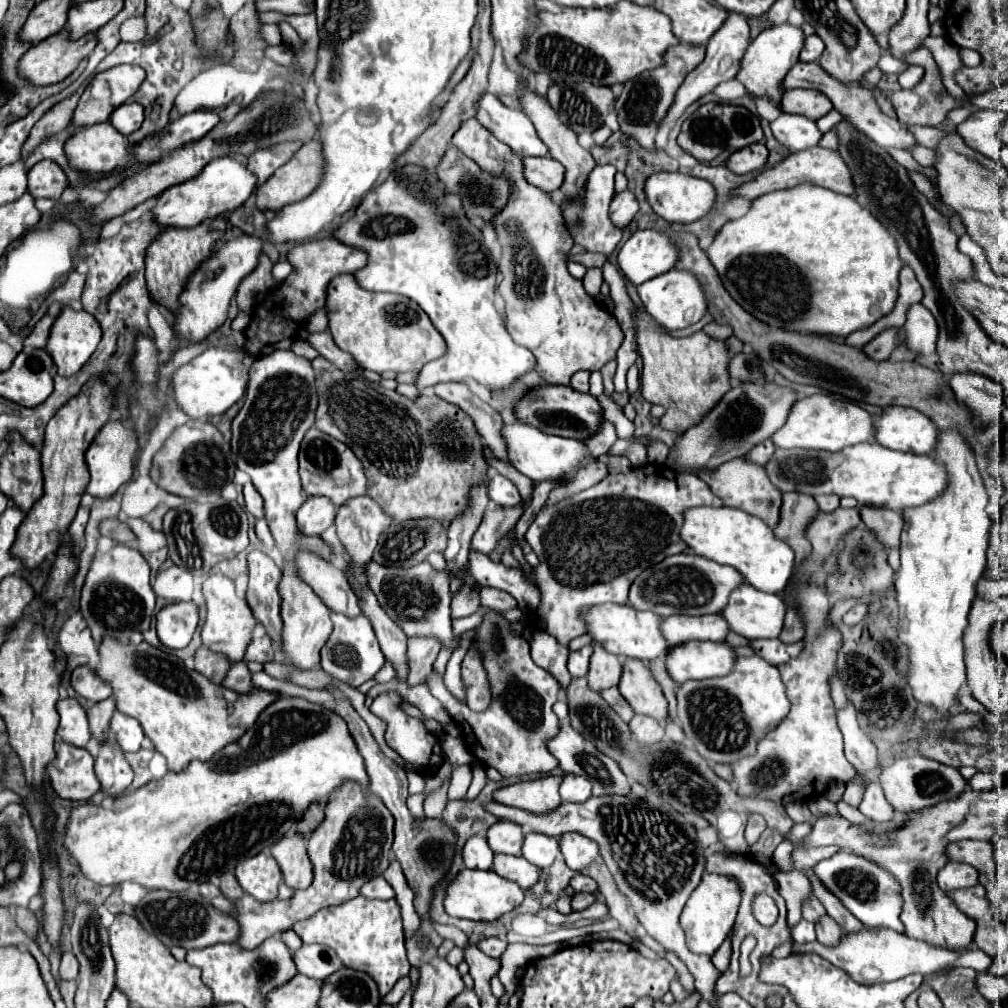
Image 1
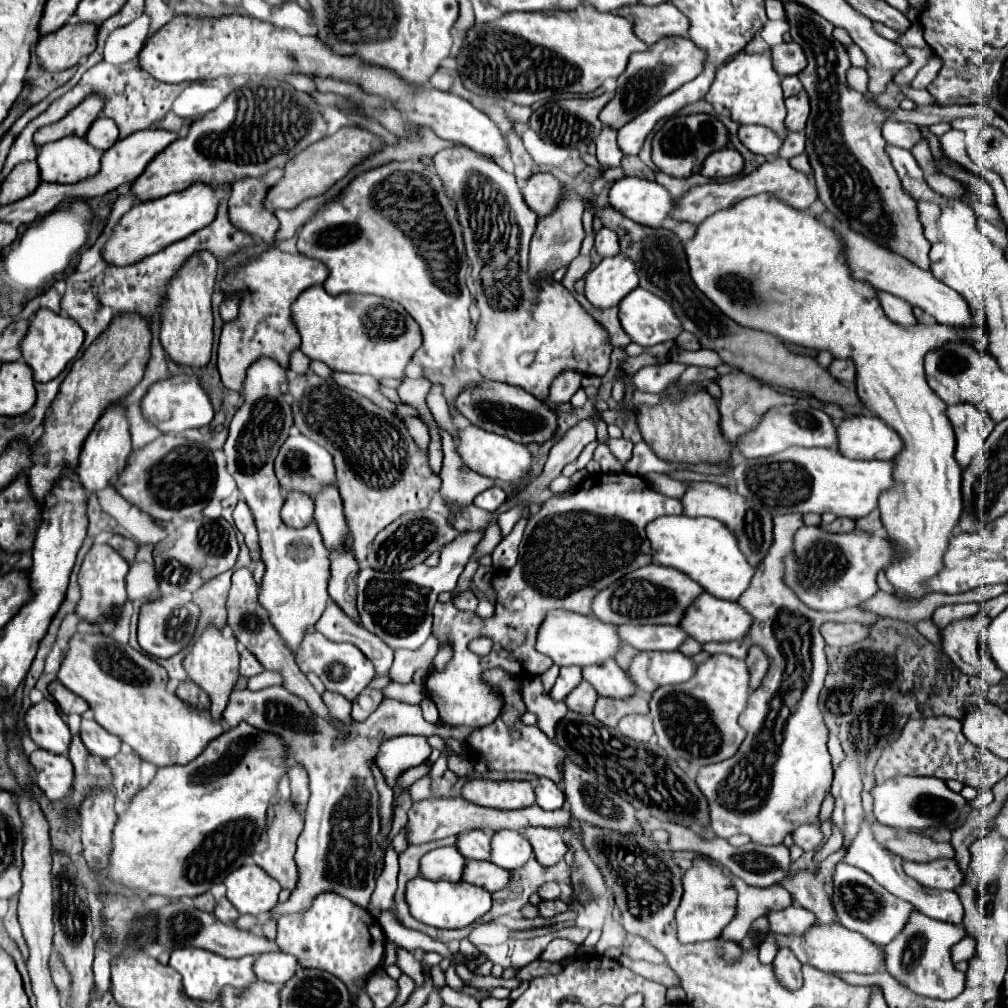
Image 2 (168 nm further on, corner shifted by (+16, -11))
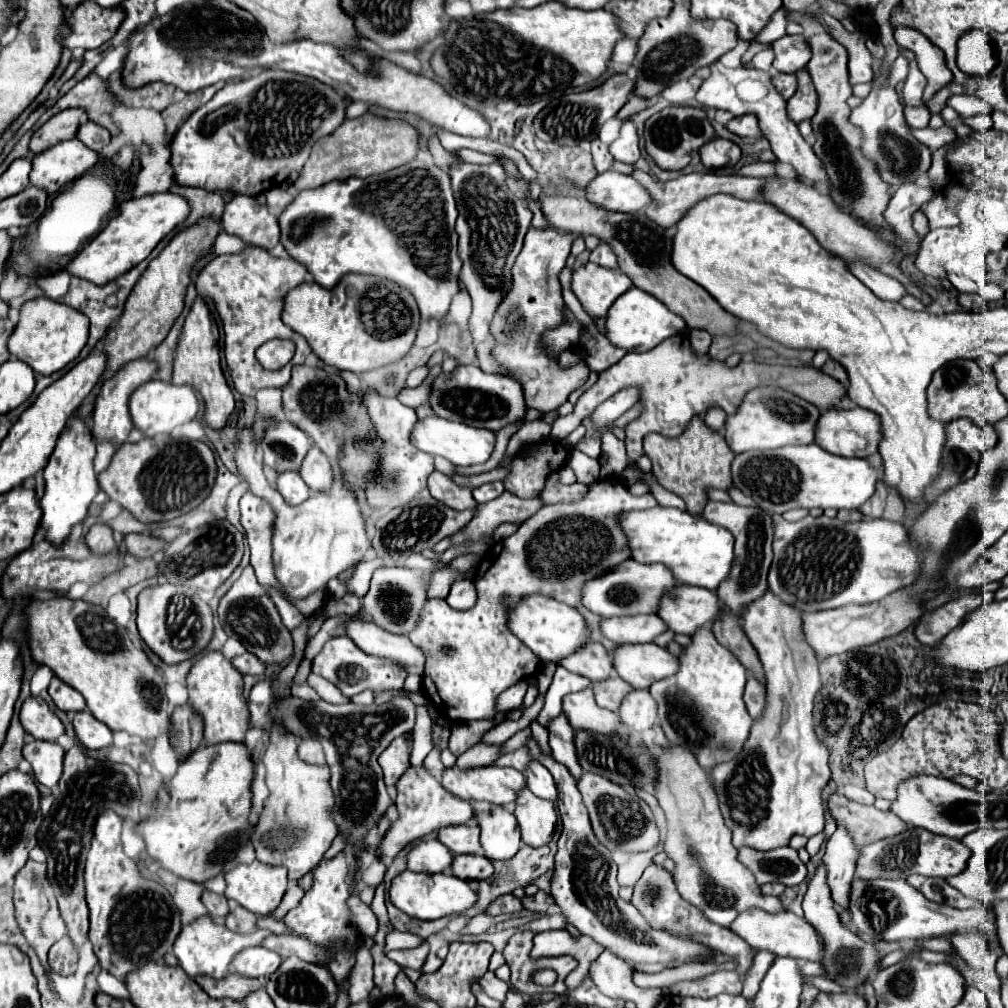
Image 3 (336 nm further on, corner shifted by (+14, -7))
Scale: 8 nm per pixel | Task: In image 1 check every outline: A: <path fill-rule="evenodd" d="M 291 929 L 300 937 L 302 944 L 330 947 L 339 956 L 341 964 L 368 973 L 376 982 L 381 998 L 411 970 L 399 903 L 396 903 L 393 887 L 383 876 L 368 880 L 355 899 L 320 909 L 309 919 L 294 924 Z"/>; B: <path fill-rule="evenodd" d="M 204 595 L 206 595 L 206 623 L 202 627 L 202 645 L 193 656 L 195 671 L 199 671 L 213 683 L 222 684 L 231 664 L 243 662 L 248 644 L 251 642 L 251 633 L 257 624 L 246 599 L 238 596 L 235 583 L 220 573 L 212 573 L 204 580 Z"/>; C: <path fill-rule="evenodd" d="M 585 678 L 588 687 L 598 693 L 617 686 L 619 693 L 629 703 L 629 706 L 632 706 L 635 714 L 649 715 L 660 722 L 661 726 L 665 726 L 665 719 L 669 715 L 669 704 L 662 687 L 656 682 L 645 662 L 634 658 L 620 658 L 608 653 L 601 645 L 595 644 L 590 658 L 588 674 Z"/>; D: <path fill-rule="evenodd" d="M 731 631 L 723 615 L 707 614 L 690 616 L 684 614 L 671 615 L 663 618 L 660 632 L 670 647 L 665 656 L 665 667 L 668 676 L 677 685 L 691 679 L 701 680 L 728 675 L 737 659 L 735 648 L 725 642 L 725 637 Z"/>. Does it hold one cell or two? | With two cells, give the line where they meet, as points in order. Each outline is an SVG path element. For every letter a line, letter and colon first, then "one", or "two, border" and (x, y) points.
A: two, border (360, 894), (370, 899), (394, 899)
B: two, border (204, 647), (220, 652), (231, 663)
C: two, border (621, 658), (621, 672), (617, 685)
D: two, border (724, 642), (692, 639), (670, 648)

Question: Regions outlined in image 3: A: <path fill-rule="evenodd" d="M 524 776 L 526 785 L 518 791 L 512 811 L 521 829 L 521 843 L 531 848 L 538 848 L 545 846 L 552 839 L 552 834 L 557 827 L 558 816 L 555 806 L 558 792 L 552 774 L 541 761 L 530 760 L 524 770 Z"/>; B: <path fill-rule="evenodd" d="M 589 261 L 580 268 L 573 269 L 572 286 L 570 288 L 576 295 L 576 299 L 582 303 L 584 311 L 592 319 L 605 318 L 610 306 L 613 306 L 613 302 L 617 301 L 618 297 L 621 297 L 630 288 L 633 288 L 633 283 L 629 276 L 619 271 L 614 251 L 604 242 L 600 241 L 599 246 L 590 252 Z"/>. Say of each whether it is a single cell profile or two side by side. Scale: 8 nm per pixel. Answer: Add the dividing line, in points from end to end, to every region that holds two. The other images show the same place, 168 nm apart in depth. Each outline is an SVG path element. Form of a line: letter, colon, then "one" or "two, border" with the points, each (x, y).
A: two, border (525, 787), (527, 786), (539, 797), (555, 802)
B: two, border (590, 262), (611, 269), (618, 269)

